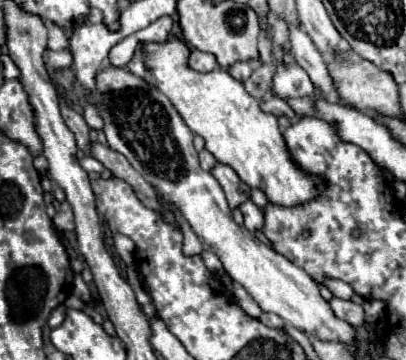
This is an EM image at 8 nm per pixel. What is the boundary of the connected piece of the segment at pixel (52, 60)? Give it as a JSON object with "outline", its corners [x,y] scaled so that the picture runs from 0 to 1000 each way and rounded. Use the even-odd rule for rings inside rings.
{"outline":[[[113,142],[113,181],[133,192],[158,192],[177,181],[177,153],[172,142]]]}

